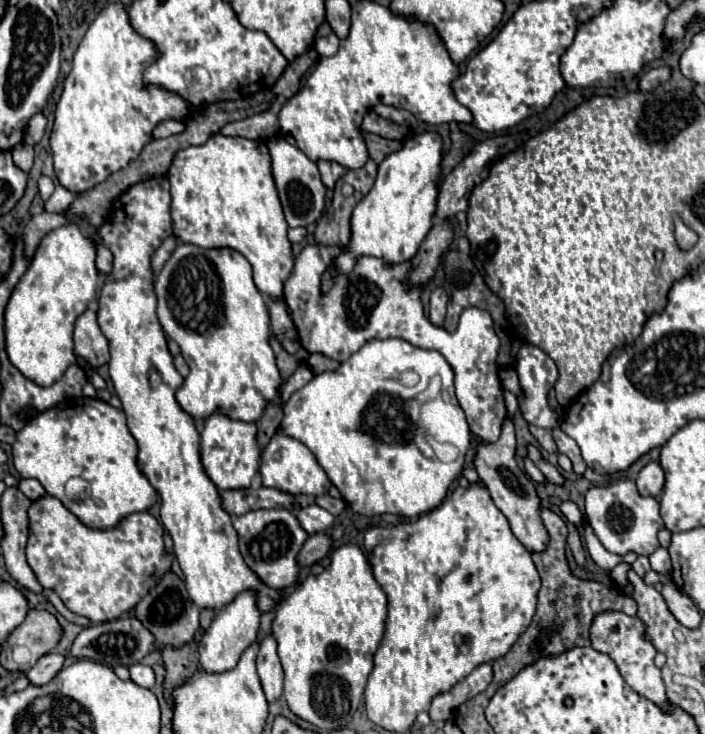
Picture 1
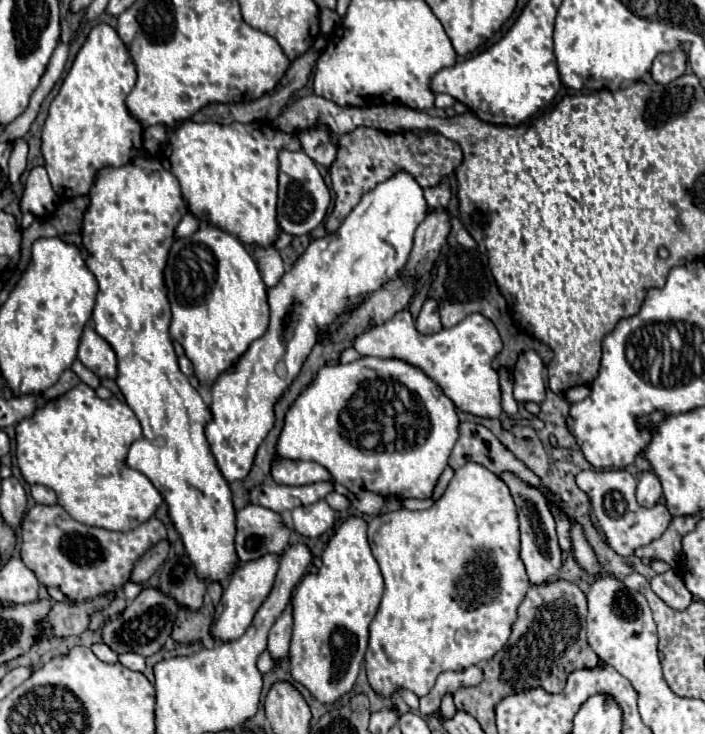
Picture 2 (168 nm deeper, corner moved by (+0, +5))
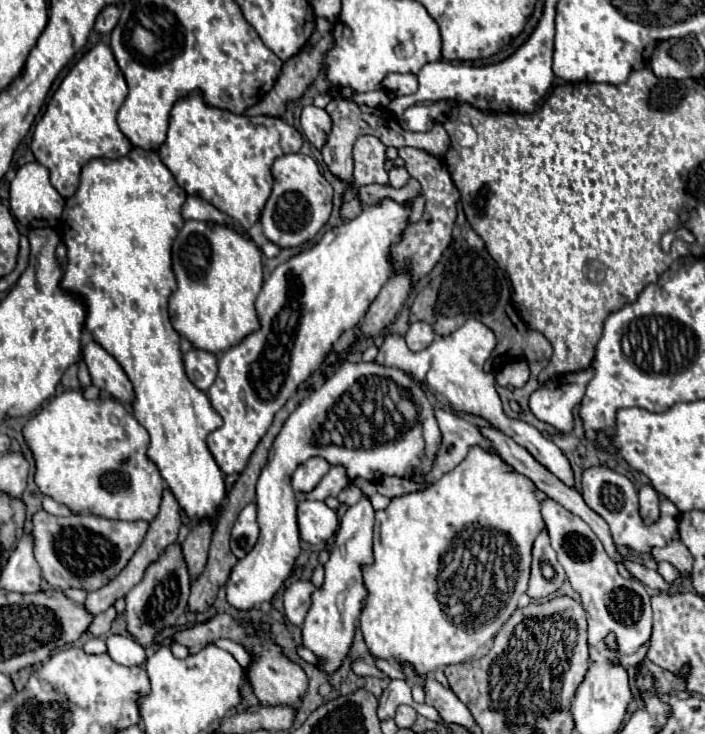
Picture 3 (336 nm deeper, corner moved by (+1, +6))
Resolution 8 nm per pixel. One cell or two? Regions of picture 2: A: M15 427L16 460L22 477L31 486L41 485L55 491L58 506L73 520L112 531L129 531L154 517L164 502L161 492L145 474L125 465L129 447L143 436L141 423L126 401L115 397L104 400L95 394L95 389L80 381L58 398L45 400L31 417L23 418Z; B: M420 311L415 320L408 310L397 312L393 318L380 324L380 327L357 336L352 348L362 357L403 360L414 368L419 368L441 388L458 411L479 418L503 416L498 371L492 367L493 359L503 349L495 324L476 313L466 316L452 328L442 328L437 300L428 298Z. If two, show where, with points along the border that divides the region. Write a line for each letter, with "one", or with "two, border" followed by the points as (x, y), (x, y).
A: one
B: two, border (414, 320), (414, 327), (421, 333), (434, 333), (442, 328)

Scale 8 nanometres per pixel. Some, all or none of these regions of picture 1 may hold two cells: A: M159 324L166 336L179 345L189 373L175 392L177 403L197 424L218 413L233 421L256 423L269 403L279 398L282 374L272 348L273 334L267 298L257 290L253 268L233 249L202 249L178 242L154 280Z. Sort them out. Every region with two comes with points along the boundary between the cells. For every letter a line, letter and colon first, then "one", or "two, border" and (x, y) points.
A: one

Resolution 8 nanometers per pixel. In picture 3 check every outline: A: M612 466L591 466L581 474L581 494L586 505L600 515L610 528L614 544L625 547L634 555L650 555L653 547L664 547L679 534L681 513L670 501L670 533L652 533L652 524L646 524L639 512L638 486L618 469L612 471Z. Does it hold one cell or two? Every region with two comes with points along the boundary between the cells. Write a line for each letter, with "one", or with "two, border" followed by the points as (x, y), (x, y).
A: one

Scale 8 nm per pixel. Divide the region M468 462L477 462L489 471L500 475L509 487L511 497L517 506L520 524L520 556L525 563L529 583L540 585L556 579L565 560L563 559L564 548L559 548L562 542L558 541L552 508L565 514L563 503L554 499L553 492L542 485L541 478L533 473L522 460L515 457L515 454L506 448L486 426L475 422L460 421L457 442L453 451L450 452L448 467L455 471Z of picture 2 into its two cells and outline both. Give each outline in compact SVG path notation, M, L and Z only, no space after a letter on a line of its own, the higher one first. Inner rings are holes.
M460 421L458 425L457 442L455 442L453 451L450 452L448 467L451 467L451 469L455 471L468 462L477 462L497 475L509 473L513 474L513 476L517 476L518 479L523 480L523 482L530 487L539 489L539 491L542 492L543 497L546 498L550 508L558 509L561 514L566 513L563 503L558 502L557 499L554 499L553 492L542 485L541 478L539 478L537 474L533 473L533 471L530 470L524 462L522 462L522 460L515 457L515 454L506 448L505 445L501 443L499 438L497 438L497 436L491 432L491 430L488 430L486 426L479 423Z
M504 473L500 474L500 478L509 487L511 497L517 506L520 524L520 556L525 563L529 583L540 585L556 579L565 560L563 559L564 548L559 548L562 546L562 542L558 541L556 520L552 514L552 508L548 506L546 498L539 489L530 487L517 476Z

